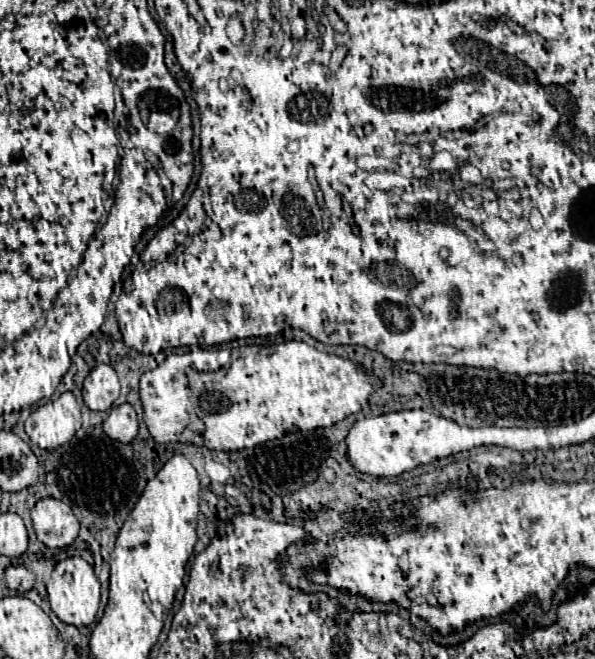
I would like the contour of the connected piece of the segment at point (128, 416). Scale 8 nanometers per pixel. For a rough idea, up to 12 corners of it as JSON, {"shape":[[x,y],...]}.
{"shape":[[129,403],[113,407],[103,421],[109,439],[131,443],[139,423]]}

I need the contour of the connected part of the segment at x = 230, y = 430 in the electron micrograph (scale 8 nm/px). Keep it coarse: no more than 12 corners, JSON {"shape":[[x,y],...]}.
{"shape":[[303,341],[173,353],[139,383],[157,443],[331,427],[373,379]]}

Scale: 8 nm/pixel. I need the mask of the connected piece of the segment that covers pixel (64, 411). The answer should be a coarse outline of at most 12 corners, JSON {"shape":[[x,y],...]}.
{"shape":[[73,393],[39,405],[25,433],[57,449],[81,427]]}

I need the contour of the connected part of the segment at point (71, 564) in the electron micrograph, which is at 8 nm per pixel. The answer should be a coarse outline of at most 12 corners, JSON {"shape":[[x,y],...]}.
{"shape":[[81,557],[55,565],[47,583],[53,613],[87,627],[99,609],[99,581]]}

